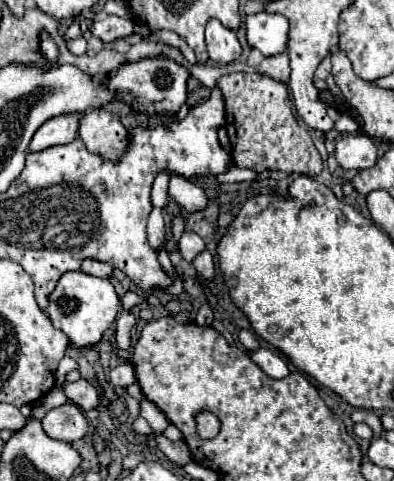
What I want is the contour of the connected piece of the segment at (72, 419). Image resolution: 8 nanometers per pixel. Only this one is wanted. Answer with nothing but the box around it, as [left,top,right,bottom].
[41,403,89,443]

